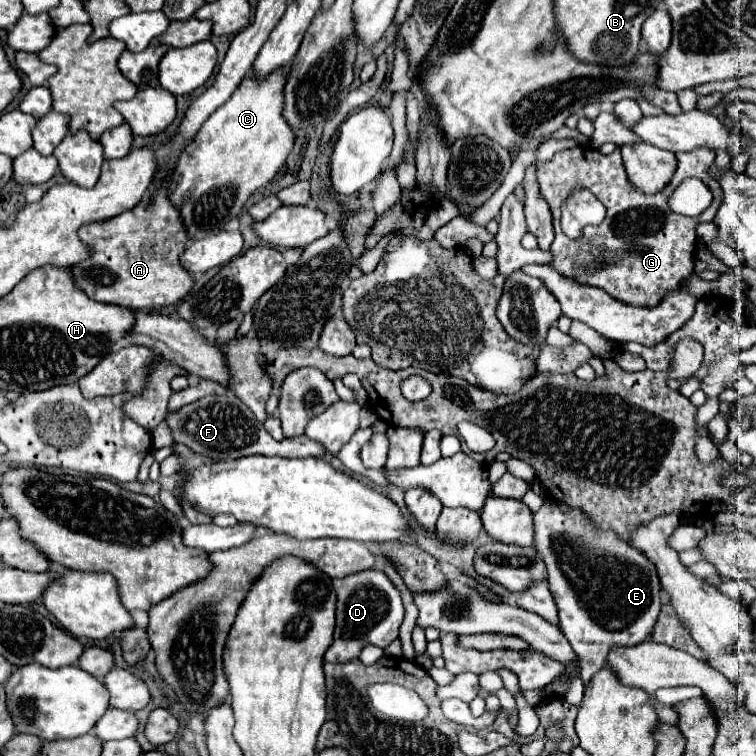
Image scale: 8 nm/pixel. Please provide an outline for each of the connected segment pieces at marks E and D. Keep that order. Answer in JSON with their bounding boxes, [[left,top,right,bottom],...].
[[534,501,662,683],[324,571,404,661]]

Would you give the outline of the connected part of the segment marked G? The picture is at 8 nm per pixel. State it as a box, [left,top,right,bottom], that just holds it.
[536,147,722,307]

